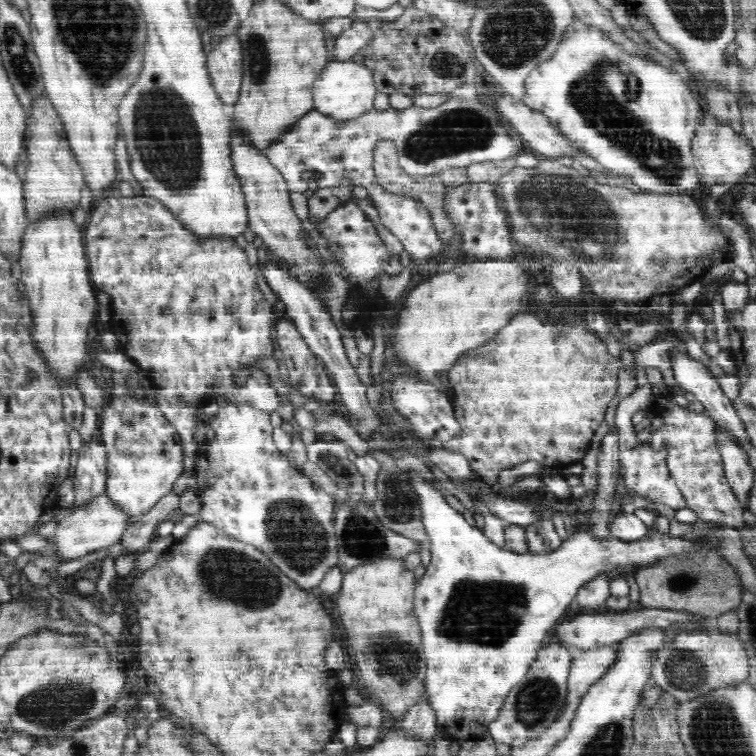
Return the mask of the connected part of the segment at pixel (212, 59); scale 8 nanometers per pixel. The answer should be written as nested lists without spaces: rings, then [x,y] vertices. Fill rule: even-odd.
[[[236,34],[223,37],[207,55],[207,68],[222,102],[237,104],[243,82],[243,53]]]

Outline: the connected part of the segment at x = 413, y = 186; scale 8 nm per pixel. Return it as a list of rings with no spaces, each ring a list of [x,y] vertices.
[[[390,139],[380,140],[373,150],[373,169],[375,170],[375,178],[378,186],[382,187],[384,191],[389,190],[393,194],[398,194],[402,197],[412,198],[418,202],[422,202],[430,213],[433,225],[436,227],[438,238],[442,242],[449,242],[450,238],[455,234],[452,221],[444,214],[443,198],[446,196],[446,184],[442,182],[440,174],[433,174],[434,176],[424,176],[424,178],[416,178],[406,174],[399,165],[396,145]]]

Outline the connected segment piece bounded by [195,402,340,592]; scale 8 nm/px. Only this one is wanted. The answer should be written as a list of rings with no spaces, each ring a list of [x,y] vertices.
[[[227,402],[225,409],[219,408],[218,414],[207,419],[207,423],[208,428],[214,430],[215,437],[200,446],[195,470],[198,485],[196,492],[200,492],[202,498],[200,520],[211,523],[216,529],[246,544],[254,544],[258,550],[270,556],[270,562],[286,572],[286,576],[294,580],[298,587],[310,592],[310,588],[321,584],[326,572],[340,564],[337,539],[334,536],[334,496],[327,494],[300,470],[292,467],[288,457],[277,449],[272,439],[273,427],[270,425],[269,412],[252,408],[248,402]]]

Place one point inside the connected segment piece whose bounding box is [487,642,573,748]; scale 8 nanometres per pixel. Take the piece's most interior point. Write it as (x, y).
(533, 704)

